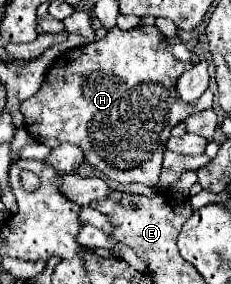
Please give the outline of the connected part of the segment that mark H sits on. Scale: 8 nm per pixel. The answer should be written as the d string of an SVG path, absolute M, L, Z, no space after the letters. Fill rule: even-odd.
M112 27L106 37L98 39L98 41L94 41L94 43L90 43L90 45L74 47L74 49L62 53L62 55L54 61L54 65L52 65L52 67L48 69L48 73L46 73L46 79L44 79L42 87L38 89L38 95L22 101L20 111L22 111L22 115L24 115L24 127L26 127L26 131L28 131L36 141L40 141L40 143L44 143L44 145L48 145L48 147L52 147L52 149L60 147L62 143L72 143L72 145L80 147L82 153L84 153L84 163L88 163L90 167L98 169L100 173L104 173L108 179L112 179L112 181L116 181L116 183L142 183L142 185L154 187L154 185L158 183L158 177L160 177L160 171L162 171L162 157L164 157L164 151L166 151L166 143L168 143L168 139L170 139L170 131L172 131L178 123L182 123L186 117L198 113L198 111L196 111L196 105L184 103L184 101L180 99L178 91L176 91L176 81L178 81L178 77L180 77L188 67L192 67L192 65L186 65L186 63L174 59L174 55L170 53L170 45L168 45L168 43L164 41L164 37L156 31L156 27L136 27L136 29L128 29L128 31L122 31L120 27Z

